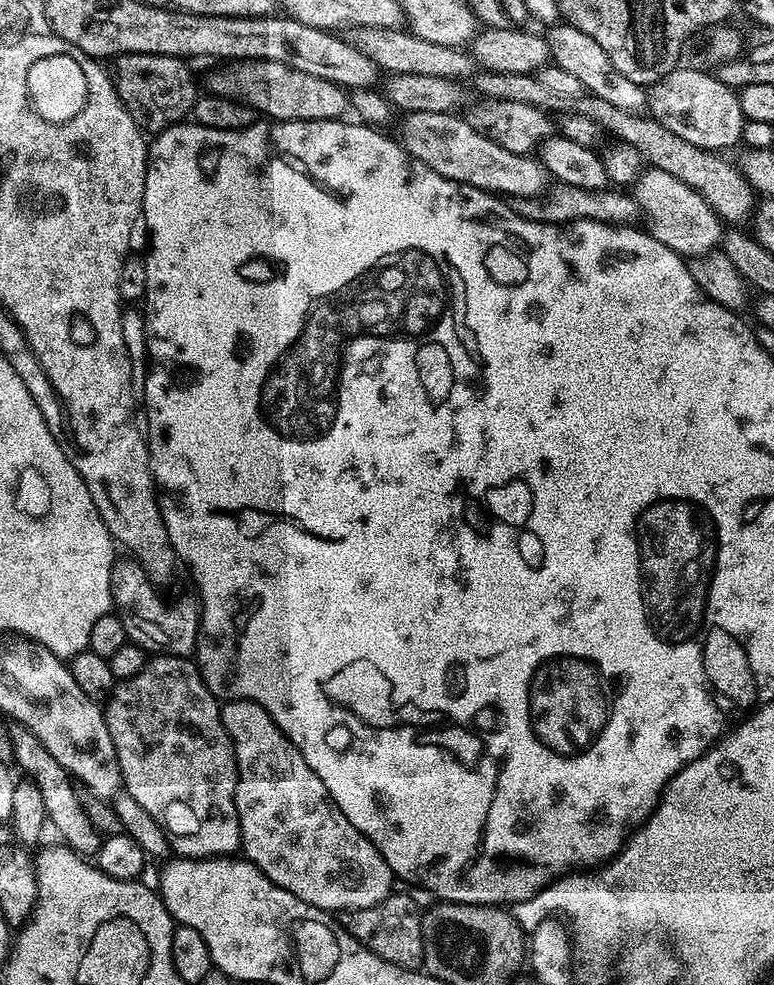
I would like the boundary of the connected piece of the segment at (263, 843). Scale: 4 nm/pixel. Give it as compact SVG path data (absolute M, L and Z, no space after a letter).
M229 700L221 707L222 726L230 734L236 751L236 809L240 840L245 857L282 890L302 898L315 908L339 914L345 910L369 908L393 895L394 877L386 858L352 825L350 818L330 798L322 778L306 766L306 758L286 738L274 718L253 700Z

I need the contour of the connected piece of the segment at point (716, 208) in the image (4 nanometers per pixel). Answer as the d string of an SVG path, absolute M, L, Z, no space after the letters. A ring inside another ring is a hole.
M584 94L574 99L574 113L593 118L599 125L605 128L605 131L609 135L614 134L618 137L616 139L634 146L643 156L645 163L649 167L660 169L662 172L668 172L668 174L684 182L688 187L692 187L696 193L704 198L710 209L718 215L723 223L729 224L730 222L732 224L729 225L736 226L739 225L736 223L744 221L747 217L749 219L753 215L756 208L756 201L754 202L754 198L756 199L755 189L745 179L743 171L737 165L734 167L720 157L723 155L708 148L694 146L693 143L686 141L686 139L678 137L678 134L671 133L670 130L666 129L666 126L662 126L660 122L649 115L621 110L618 106L613 106L610 102L603 101L602 98L591 94Z

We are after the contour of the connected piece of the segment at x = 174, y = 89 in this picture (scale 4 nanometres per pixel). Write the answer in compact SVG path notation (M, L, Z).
M126 54L115 57L114 83L116 93L140 129L148 134L159 134L172 124L187 121L192 116L198 89L192 72L179 56L162 54Z

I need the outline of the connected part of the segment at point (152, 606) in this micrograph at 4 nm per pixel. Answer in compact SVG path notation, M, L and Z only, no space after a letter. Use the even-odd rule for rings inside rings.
M135 558L117 559L112 566L112 603L115 615L119 616L122 626L126 626L126 634L131 643L145 648L149 654L166 656L191 657L196 650L196 639L200 633L200 610L193 600L163 600L157 585L146 574L146 570Z

